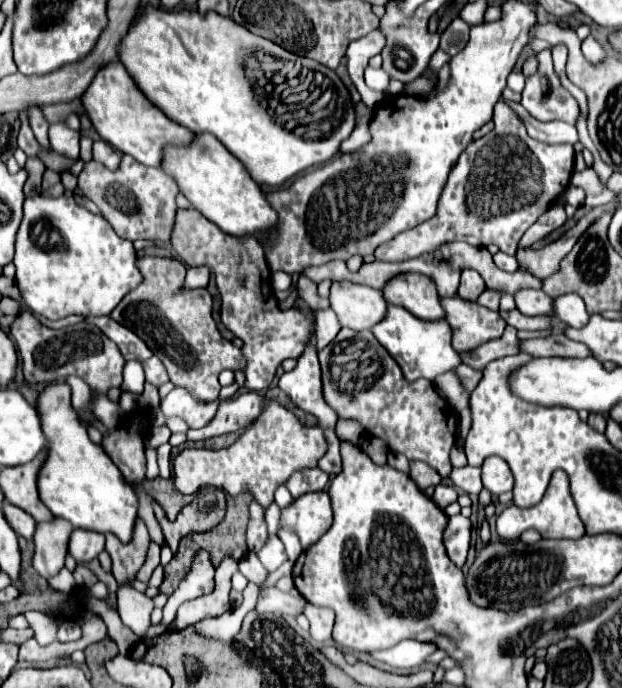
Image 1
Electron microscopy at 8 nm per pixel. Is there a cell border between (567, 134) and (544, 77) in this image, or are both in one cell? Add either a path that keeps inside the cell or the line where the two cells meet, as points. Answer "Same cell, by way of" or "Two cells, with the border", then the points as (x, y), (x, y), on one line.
Two cells, with the border (520, 103), (537, 120), (542, 120), (543, 122), (565, 121), (575, 125)

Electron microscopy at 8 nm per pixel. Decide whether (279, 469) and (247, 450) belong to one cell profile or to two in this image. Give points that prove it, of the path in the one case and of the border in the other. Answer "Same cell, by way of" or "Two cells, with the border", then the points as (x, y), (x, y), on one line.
Same cell, by way of (261, 460)

